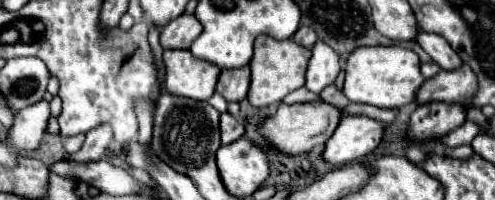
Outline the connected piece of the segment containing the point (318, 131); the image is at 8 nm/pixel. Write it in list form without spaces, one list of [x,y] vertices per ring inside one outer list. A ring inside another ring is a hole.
[[[317,101],[317,103],[295,103],[295,105],[287,105],[281,103],[279,109],[265,117],[257,131],[263,135],[263,139],[277,151],[285,153],[285,155],[301,155],[301,153],[309,153],[315,147],[323,147],[325,141],[329,139],[329,135],[335,131],[337,123],[341,119],[341,113],[337,107],[325,103],[325,101]]]

